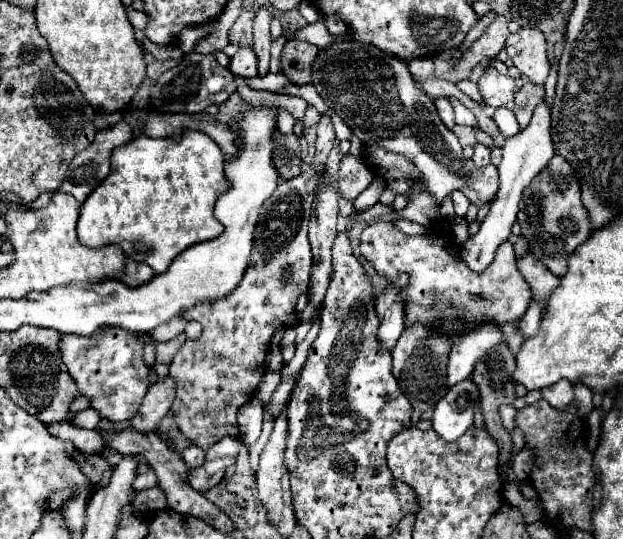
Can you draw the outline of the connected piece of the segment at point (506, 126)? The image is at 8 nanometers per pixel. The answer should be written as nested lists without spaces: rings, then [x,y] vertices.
[[[505,107],[495,109],[493,121],[497,123],[497,127],[499,127],[499,131],[501,131],[503,135],[515,135],[515,133],[519,133],[519,125],[517,125],[515,113],[511,113],[511,111],[505,109]]]

